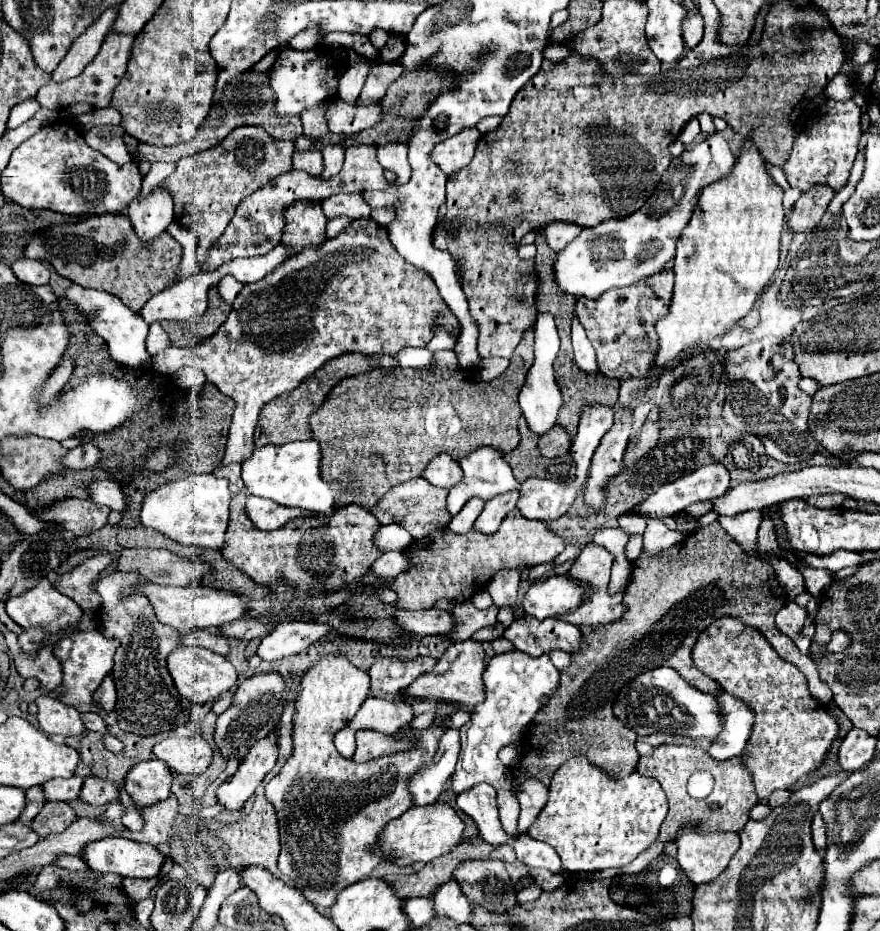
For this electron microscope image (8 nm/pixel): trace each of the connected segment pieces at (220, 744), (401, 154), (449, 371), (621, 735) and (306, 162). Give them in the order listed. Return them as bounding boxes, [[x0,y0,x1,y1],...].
[[215,673,285,759],[377,143,411,185],[309,329,533,509],[517,523,833,787],[293,149,323,177]]

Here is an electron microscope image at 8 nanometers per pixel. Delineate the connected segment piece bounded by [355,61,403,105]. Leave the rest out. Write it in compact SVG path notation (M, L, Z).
M397 61L381 63L375 69L371 69L355 105L371 105L371 103L379 101L383 97L383 93L387 91L387 87L393 81L397 81L397 77L401 73L403 73L403 67Z

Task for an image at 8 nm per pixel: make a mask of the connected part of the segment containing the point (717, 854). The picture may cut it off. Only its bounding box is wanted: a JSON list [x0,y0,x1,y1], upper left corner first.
[677,833,739,885]

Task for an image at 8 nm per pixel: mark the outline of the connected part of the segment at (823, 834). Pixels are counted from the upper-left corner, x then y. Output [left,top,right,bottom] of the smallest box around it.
[811,813,827,851]

